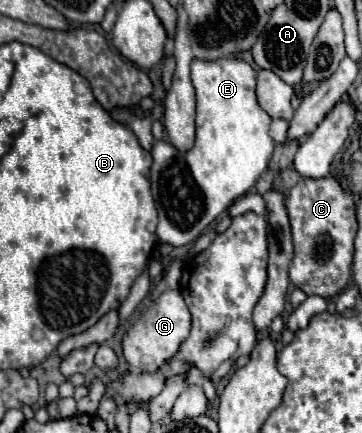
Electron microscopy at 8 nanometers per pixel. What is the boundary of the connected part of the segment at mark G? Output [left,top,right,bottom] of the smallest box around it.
[122,290,190,372]

